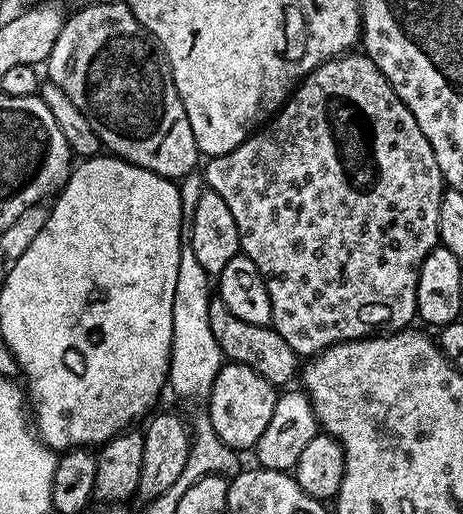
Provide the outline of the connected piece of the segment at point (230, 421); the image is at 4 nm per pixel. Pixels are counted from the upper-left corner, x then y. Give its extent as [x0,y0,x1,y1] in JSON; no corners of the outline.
[210,363,279,450]

